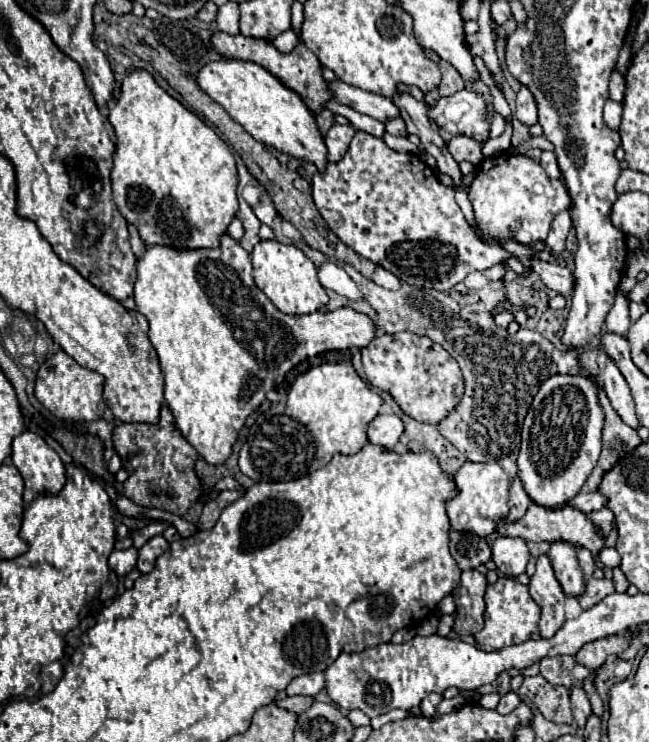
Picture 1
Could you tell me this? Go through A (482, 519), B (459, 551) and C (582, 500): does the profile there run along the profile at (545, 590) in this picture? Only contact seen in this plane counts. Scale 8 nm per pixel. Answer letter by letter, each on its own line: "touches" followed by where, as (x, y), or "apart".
A: apart
B: apart
C: apart

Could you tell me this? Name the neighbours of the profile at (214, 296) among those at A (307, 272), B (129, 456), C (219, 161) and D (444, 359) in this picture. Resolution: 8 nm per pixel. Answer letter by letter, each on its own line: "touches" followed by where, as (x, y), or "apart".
A: touches (269, 298)
B: touches (179, 430)
C: touches (189, 249)
D: touches (369, 342)

